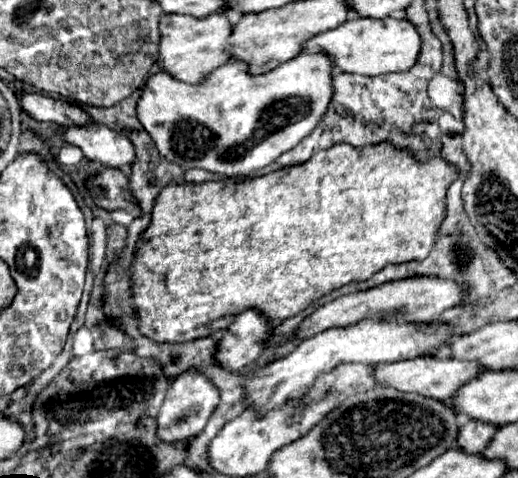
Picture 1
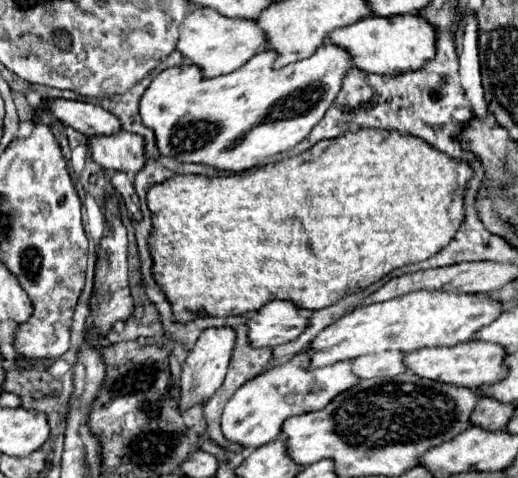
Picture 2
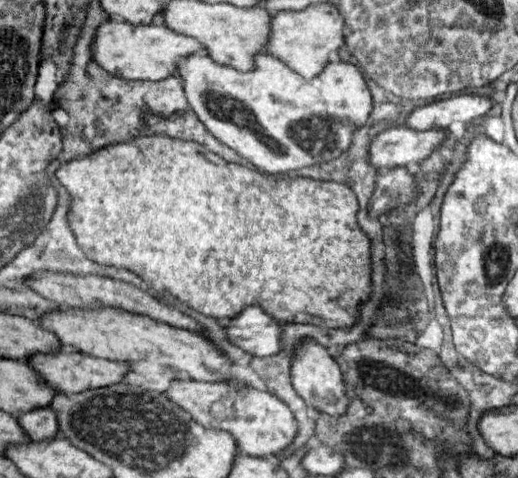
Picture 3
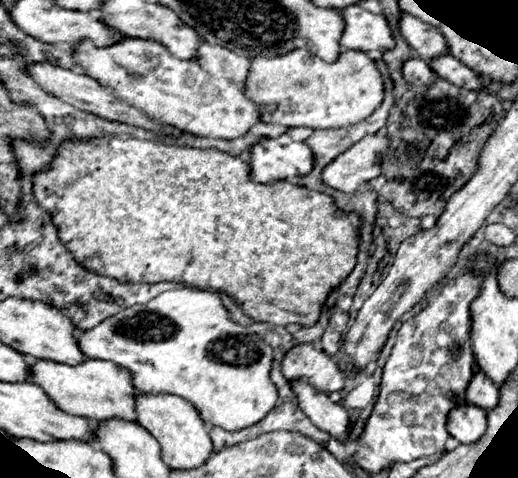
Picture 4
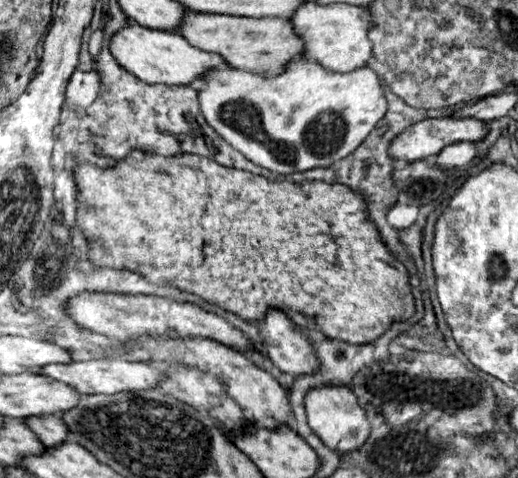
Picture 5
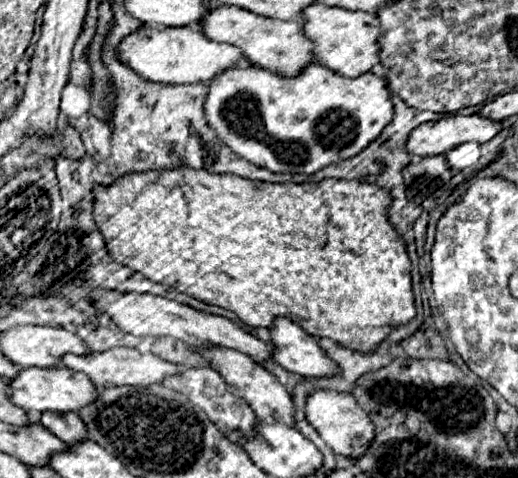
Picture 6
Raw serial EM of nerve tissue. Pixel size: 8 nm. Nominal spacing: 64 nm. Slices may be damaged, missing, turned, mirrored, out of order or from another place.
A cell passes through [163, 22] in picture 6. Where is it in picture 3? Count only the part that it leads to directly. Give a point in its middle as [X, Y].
[128, 1]

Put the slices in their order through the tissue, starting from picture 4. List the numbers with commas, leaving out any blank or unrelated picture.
4, 2, 3, 1, 5, 6

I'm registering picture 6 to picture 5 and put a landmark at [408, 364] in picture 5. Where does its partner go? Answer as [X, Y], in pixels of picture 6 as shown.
[403, 368]

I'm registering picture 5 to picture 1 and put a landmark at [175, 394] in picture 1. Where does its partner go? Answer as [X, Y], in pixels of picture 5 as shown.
[340, 392]

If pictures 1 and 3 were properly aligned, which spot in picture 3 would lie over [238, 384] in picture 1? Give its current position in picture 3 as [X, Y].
[274, 373]

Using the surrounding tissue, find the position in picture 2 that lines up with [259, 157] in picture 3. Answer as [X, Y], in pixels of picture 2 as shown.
[243, 157]

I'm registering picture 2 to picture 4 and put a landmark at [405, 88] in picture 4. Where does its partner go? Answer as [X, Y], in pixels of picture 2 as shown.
[211, 441]

